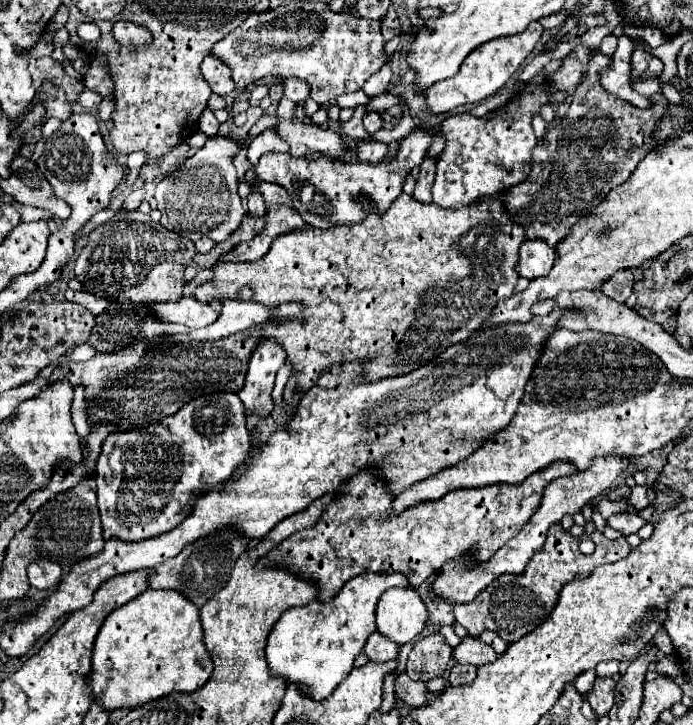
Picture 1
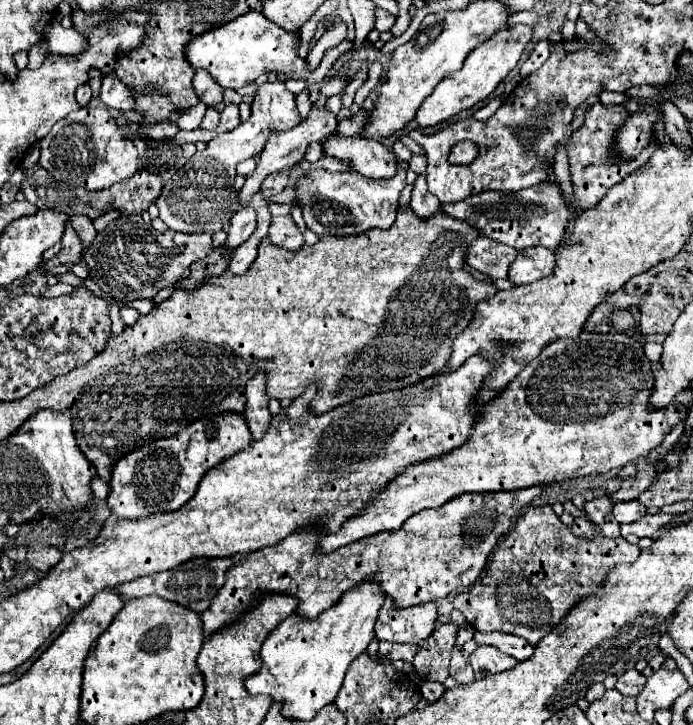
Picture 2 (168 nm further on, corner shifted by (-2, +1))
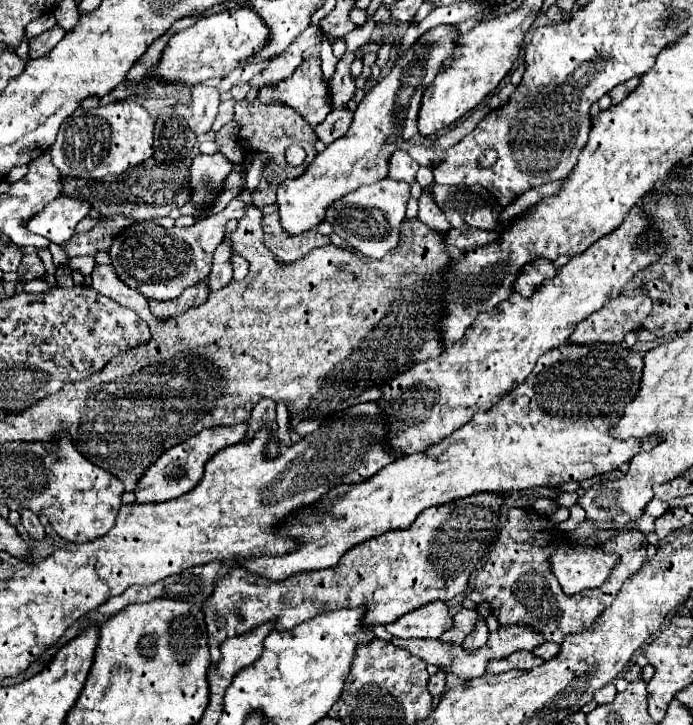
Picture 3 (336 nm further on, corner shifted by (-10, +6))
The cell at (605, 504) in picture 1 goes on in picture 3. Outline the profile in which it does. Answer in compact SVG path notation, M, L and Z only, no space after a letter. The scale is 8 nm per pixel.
M656 497L648 503L648 507L644 507L644 513L646 515L652 515L652 517L660 517L664 511L668 511L668 505L664 501L656 499Z

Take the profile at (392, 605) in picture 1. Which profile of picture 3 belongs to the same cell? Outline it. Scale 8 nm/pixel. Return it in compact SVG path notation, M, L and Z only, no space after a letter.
M444 601L428 603L408 615L402 615L394 623L386 623L384 629L398 639L438 639L452 627L452 617Z

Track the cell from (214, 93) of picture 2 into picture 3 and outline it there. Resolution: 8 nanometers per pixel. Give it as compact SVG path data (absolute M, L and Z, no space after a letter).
M196 85L192 87L192 103L190 107L176 107L176 113L182 115L188 123L188 127L196 135L204 135L210 131L216 115L218 115L218 105L220 105L220 93L216 87L208 85Z

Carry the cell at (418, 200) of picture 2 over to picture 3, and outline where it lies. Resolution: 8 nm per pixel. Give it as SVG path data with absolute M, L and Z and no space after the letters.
M428 185L422 189L422 197L420 197L420 211L418 211L418 219L422 223L426 223L428 227L436 229L436 231L448 231L450 223L446 221L444 213L440 211L440 207L436 207L436 201L432 199L432 187Z

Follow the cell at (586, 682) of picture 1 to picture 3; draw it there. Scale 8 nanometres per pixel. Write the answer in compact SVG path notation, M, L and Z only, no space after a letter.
M608 683L608 685L604 685L600 691L596 691L594 701L596 701L598 705L604 705L604 703L610 703L614 697L616 697L616 687L614 687L614 683Z

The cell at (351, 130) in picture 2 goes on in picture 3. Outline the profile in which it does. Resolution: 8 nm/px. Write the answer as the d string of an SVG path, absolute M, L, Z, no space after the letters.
M340 109L340 111L332 111L320 125L314 127L318 139L322 139L326 145L334 143L336 139L344 137L344 133L348 133L350 125L352 125L352 111L350 109Z

